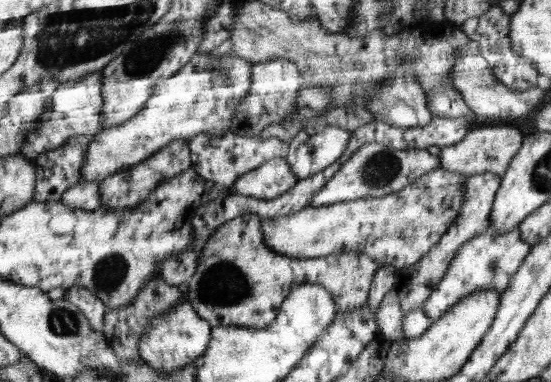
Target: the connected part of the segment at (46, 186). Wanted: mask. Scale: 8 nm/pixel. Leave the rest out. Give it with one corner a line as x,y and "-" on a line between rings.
71,137
59,149
47,151
32,162
36,171
33,199
59,202
63,192
82,180
82,165
91,137

